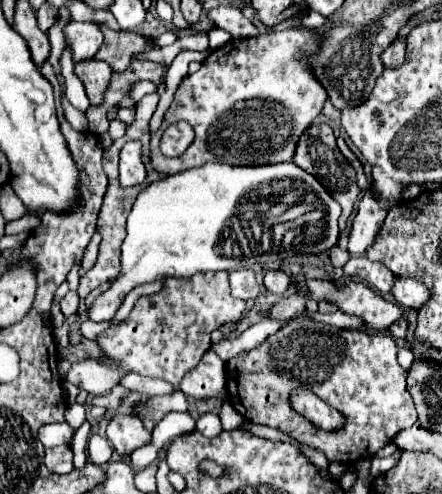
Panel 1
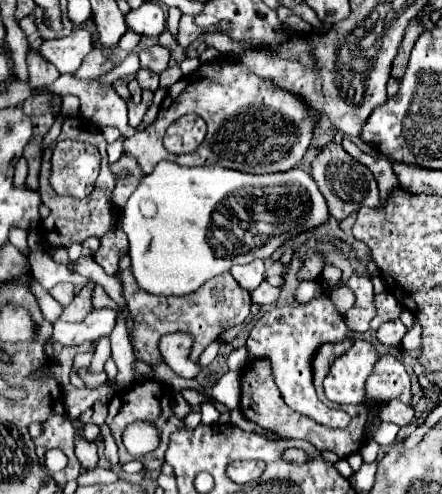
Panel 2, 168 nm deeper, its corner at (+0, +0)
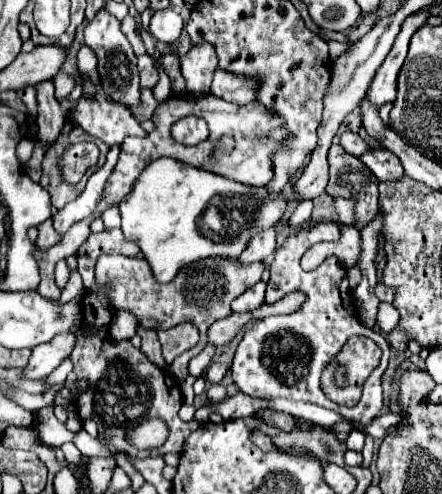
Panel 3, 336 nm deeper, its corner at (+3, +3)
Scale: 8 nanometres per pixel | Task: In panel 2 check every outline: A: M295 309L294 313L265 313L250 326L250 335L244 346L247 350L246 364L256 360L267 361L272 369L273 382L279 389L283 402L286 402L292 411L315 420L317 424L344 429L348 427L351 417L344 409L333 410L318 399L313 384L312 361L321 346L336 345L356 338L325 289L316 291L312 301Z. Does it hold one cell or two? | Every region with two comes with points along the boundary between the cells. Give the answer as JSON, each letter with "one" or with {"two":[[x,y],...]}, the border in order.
{"A":"one"}

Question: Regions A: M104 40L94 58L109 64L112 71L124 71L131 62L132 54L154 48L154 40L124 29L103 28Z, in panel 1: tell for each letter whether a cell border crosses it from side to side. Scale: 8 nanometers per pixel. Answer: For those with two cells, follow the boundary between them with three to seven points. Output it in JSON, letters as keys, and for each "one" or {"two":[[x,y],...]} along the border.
{"A":"one"}

